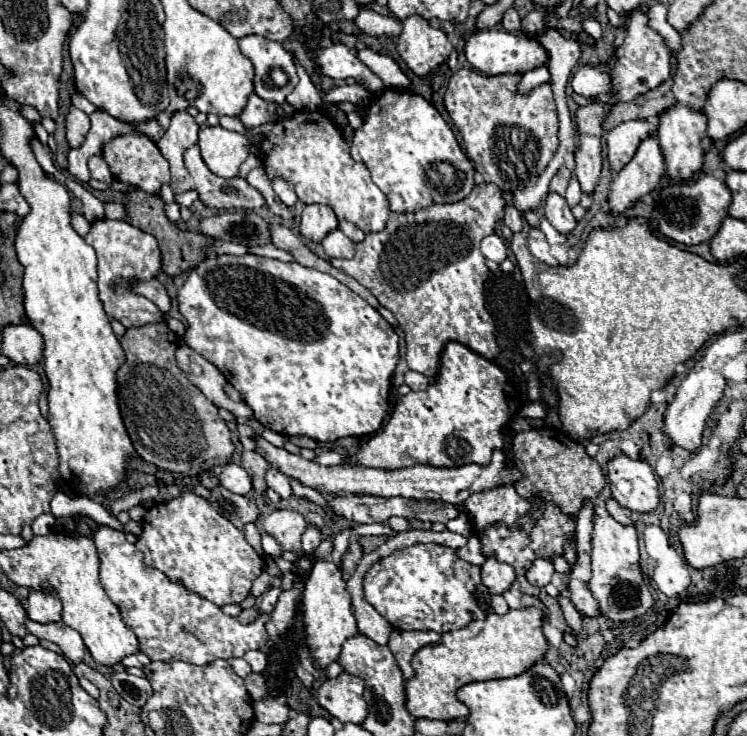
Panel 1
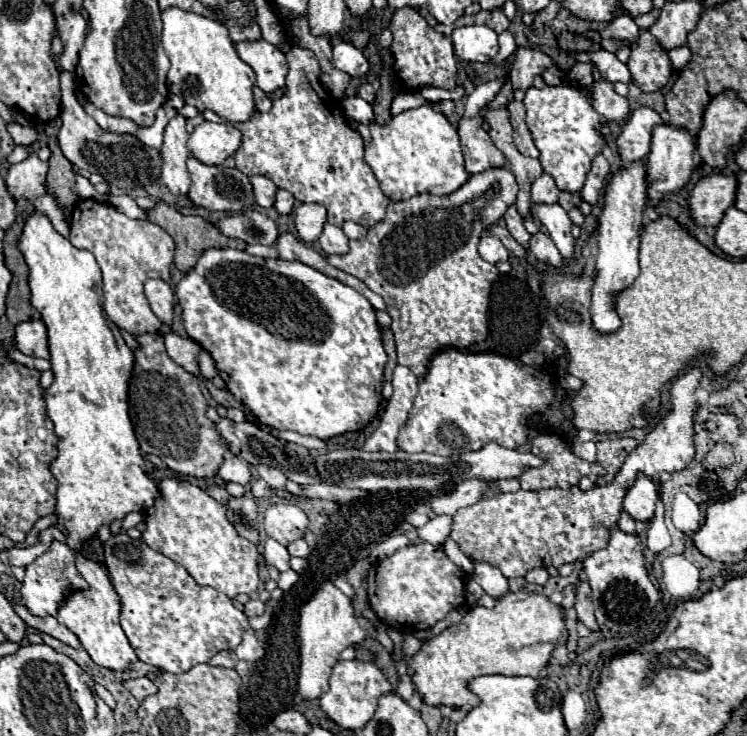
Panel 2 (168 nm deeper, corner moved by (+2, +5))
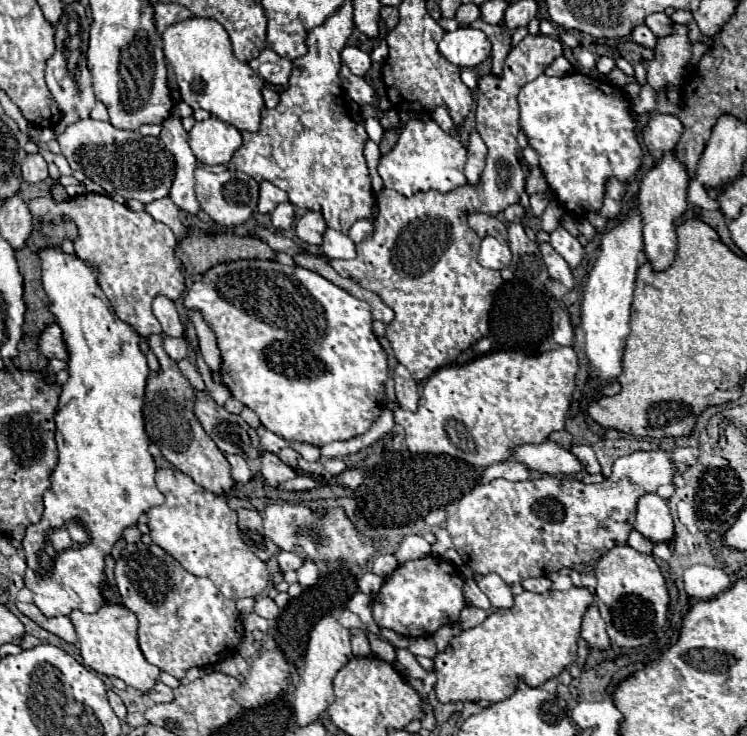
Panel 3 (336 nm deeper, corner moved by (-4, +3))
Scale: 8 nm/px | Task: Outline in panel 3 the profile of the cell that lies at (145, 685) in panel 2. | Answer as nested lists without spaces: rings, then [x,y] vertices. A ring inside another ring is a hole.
[[[158,682],[158,684],[154,686],[154,690],[150,690],[148,698],[150,698],[152,702],[172,702],[172,700],[174,700],[174,694],[172,694],[172,688],[168,688],[166,684]]]

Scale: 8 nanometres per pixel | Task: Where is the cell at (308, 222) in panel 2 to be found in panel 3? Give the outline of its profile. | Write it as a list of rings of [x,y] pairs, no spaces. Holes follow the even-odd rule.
[[[306,212],[306,214],[298,220],[298,224],[296,224],[296,236],[298,236],[302,242],[314,244],[314,246],[320,246],[320,244],[322,244],[324,230],[326,230],[324,218],[322,218],[322,214],[318,214],[318,212]]]

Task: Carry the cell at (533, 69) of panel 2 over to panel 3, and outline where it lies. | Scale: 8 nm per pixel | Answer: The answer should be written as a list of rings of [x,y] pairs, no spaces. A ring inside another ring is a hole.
[[[536,34],[526,36],[518,46],[510,50],[510,54],[504,60],[502,76],[486,74],[478,78],[478,96],[476,96],[476,132],[488,146],[486,154],[486,168],[482,172],[478,186],[462,186],[454,194],[440,194],[436,190],[418,192],[410,198],[404,198],[396,190],[384,188],[378,196],[378,218],[376,218],[376,230],[370,238],[356,244],[358,256],[354,260],[332,260],[332,268],[338,274],[348,272],[352,280],[356,280],[362,288],[374,292],[380,296],[380,300],[394,310],[396,318],[386,328],[386,338],[392,344],[392,350],[396,354],[396,360],[404,364],[412,378],[416,382],[424,382],[430,378],[436,370],[452,364],[462,350],[478,342],[488,334],[488,314],[492,306],[494,292],[502,284],[502,276],[498,270],[490,270],[478,264],[478,244],[480,236],[468,226],[466,212],[478,210],[486,214],[498,214],[506,206],[516,204],[520,194],[524,192],[524,172],[518,162],[518,142],[516,136],[520,132],[518,126],[518,90],[544,74],[544,70],[562,54],[562,42],[552,36]]]

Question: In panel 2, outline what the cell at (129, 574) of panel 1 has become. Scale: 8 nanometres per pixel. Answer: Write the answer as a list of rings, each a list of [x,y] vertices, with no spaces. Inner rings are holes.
[[[114,534],[104,544],[104,564],[112,578],[112,586],[120,598],[120,626],[126,632],[136,656],[152,666],[180,674],[196,664],[210,662],[222,650],[236,650],[242,642],[244,632],[250,628],[248,616],[234,608],[232,600],[214,588],[202,588],[184,570],[184,566],[166,558],[164,554],[152,550],[140,540],[132,540],[128,534]]]

